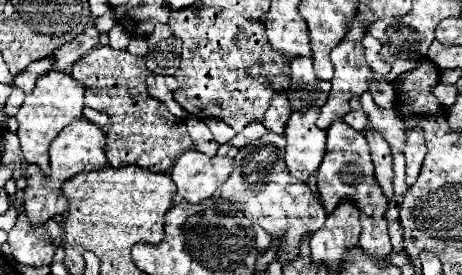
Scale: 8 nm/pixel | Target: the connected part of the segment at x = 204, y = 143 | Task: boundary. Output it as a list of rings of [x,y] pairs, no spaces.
[[[186,116],[186,126],[188,126],[188,132],[194,140],[196,150],[200,150],[206,156],[216,156],[220,144],[214,140],[214,136],[212,136],[210,128],[204,124],[204,120],[194,118],[194,116]]]

